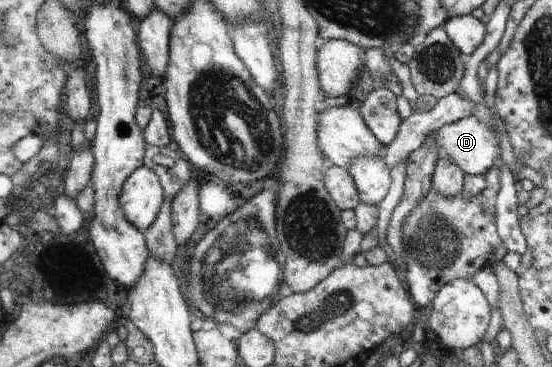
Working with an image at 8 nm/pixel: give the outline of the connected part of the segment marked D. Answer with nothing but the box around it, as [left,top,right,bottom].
[431,115,500,175]

